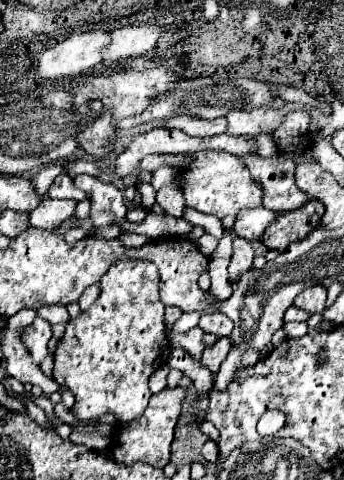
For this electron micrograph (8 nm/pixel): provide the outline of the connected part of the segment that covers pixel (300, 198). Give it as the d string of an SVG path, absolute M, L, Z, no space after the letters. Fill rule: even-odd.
M251 155L245 165L251 171L251 179L261 183L265 191L263 207L269 207L275 213L299 209L309 201L293 179L293 161L287 157L255 157Z

